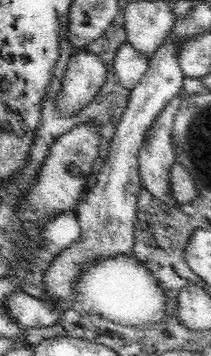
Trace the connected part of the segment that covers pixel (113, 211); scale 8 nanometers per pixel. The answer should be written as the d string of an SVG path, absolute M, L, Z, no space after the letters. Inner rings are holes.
M165 41L159 49L155 51L151 61L148 61L147 72L143 75L139 83L129 90L129 99L127 99L126 109L121 114L119 123L115 125L113 137L109 141L109 149L107 149L107 157L101 165L98 172L95 185L91 185L85 195L82 197L79 205L75 209L75 214L80 223L82 234L79 242L73 243L73 247L63 250L58 258L55 258L50 266L44 271L45 289L49 293L49 302L54 305L55 309L59 309L65 313L67 309L72 309L73 301L73 279L77 277L77 273L81 273L81 267L87 265L89 261L93 261L95 257L109 257L109 255L117 255L117 253L130 254L134 246L135 224L137 219L137 202L139 192L143 189L141 175L138 164L138 151L141 149L142 141L147 133L150 123L159 115L160 111L170 101L171 97L179 91L185 79L177 60L178 47L174 41Z

